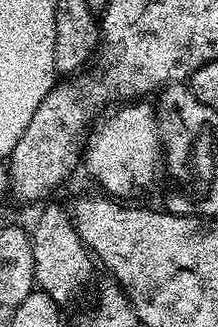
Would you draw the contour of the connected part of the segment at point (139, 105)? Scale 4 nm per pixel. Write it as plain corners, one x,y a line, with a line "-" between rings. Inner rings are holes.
129,102
118,107
113,110
118,112
111,113
109,117
106,115
88,133
83,149
83,168
97,179
101,187
98,189
110,197
133,196
140,188
151,187
157,180
157,171
162,171
163,153
157,109
152,103
145,103
149,102

